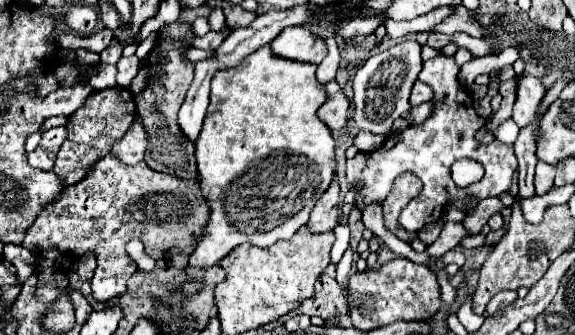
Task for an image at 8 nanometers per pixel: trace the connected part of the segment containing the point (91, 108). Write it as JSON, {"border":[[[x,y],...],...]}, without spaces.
{"border":[[[118,87],[118,89],[94,91],[86,99],[84,107],[80,107],[80,111],[70,115],[70,121],[66,125],[68,137],[58,153],[54,173],[64,181],[64,185],[80,183],[94,167],[94,163],[112,151],[114,141],[124,137],[128,127],[134,123],[134,117],[136,117],[136,103],[128,89]]]}

